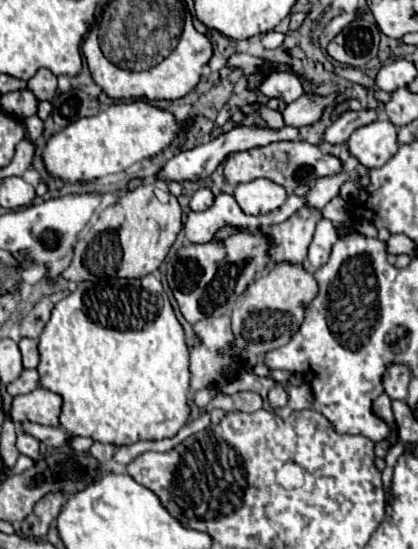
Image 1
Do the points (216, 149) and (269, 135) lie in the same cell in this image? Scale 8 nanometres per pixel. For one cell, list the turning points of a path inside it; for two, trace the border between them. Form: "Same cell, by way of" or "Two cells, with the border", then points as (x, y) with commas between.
Same cell, by way of (226, 149)

